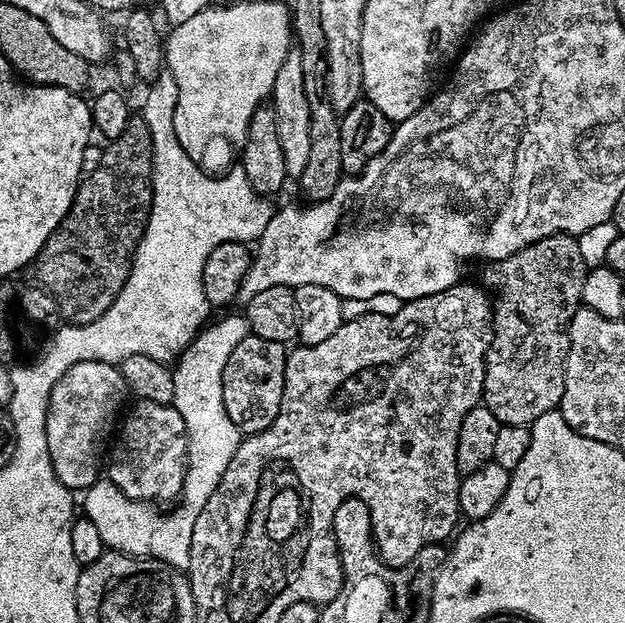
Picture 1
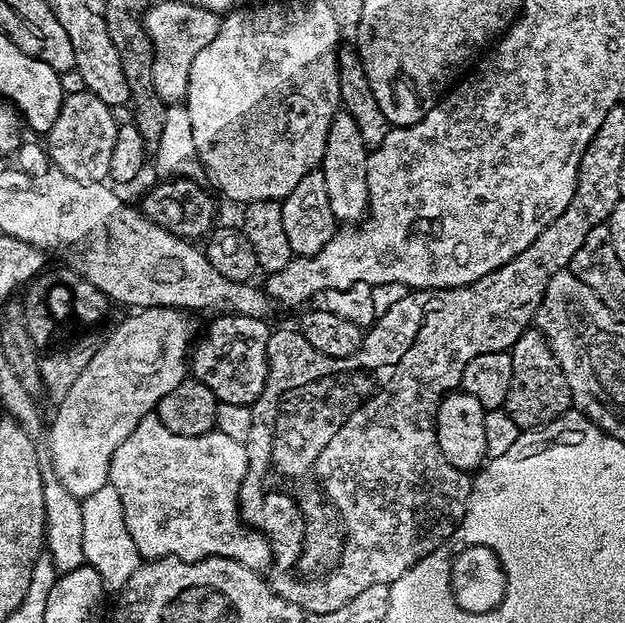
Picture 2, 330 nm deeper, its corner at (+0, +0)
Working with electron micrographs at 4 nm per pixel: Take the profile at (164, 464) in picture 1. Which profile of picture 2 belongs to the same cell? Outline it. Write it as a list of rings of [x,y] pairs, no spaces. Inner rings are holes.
[[[155,414],[143,416],[138,422],[138,426],[134,426],[130,438],[126,438],[126,442],[122,442],[122,446],[118,446],[118,450],[114,450],[114,458],[110,462],[110,474],[108,475],[108,483],[112,484],[113,488],[117,490],[122,500],[122,512],[125,514],[126,528],[130,532],[130,537],[134,540],[141,558],[150,561],[161,560],[164,556],[177,556],[180,560],[193,561],[204,560],[207,556],[221,556],[222,558],[242,562],[242,566],[263,573],[272,563],[272,547],[268,545],[268,540],[263,532],[249,528],[240,517],[240,487],[246,478],[247,465],[248,450],[246,445],[242,442],[234,442],[234,438],[230,438],[227,434],[215,430],[197,436],[174,434],[174,430],[166,430],[166,426],[162,426],[162,422]]]

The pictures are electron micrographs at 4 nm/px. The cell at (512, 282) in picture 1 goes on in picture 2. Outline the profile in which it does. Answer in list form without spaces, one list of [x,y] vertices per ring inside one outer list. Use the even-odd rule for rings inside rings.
[[[528,327],[510,351],[514,374],[503,410],[508,412],[519,428],[533,428],[536,424],[554,422],[573,407],[566,374],[558,358],[554,358],[546,338],[536,327]]]

